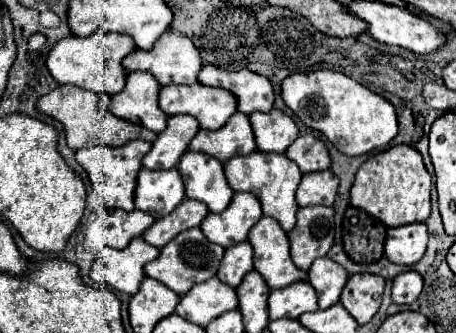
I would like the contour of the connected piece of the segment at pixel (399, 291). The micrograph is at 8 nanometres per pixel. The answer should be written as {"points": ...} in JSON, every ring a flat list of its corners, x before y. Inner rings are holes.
{"points":[[404,271,394,279,392,301,396,305,412,305,422,291,422,277,416,271]]}

